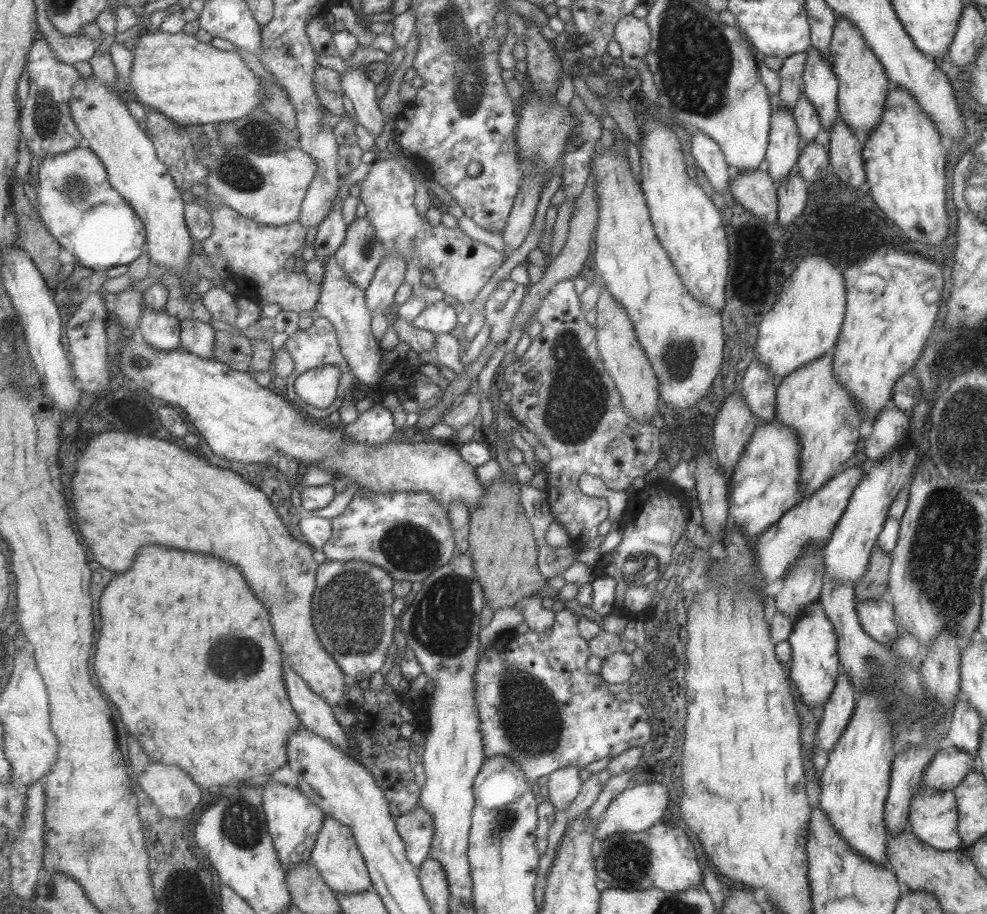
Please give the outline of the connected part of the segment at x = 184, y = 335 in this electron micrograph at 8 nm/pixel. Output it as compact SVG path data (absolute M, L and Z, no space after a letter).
M183 319L181 324L181 339L184 349L201 358L214 358L213 346L217 342L215 328L205 322L199 322L197 319Z

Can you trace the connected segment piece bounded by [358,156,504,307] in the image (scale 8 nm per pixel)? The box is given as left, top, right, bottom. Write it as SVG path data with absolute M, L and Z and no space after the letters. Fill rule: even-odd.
M388 156L371 162L369 172L359 183L358 197L366 208L366 217L373 227L375 238L384 246L384 256L397 251L404 256L407 264L414 250L421 273L423 269L429 269L434 276L433 283L437 285L435 288L446 296L453 296L457 303L466 307L489 282L491 274L503 264L504 254L471 239L458 227L451 229L441 223L429 225L425 218L419 217L412 203L416 183L400 162Z

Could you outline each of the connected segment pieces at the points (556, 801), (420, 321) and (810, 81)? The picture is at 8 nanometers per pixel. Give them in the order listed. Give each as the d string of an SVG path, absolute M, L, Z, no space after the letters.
M567 767L548 774L544 793L555 809L566 812L569 804L577 796L582 783L577 775L580 769L582 767Z
M445 299L426 304L425 308L412 320L411 326L417 330L427 330L437 334L450 334L458 326L455 310Z
M810 44L804 53L806 59L802 74L802 93L812 102L821 126L827 132L839 120L836 103L838 80L820 50Z

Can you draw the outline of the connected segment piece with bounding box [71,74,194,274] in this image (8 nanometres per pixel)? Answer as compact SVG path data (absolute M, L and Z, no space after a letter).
M95 74L90 79L79 77L71 103L73 118L85 138L84 143L105 163L112 185L143 220L148 238L147 250L153 264L177 268L176 274L186 269L194 240L186 223L186 202L169 167L158 157L147 130L141 128L122 95L114 93Z

